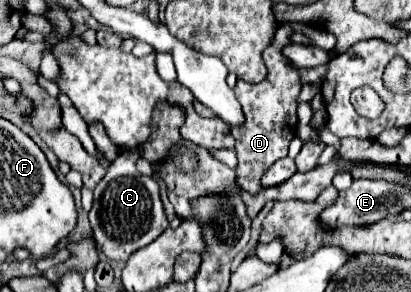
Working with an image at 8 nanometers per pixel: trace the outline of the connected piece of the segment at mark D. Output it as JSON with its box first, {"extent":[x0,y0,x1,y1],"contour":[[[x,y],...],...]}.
{"extent":[232,22,336,192],"contour":[[[284,22],[278,26],[274,44],[264,52],[264,62],[268,68],[266,80],[262,80],[258,84],[250,84],[244,80],[236,82],[234,92],[242,104],[242,110],[246,112],[246,122],[240,128],[232,128],[232,136],[236,138],[236,154],[238,154],[236,178],[238,178],[238,186],[244,188],[246,192],[260,192],[260,188],[262,188],[260,178],[276,160],[280,160],[288,154],[290,138],[296,134],[296,124],[298,124],[296,96],[302,88],[302,82],[300,82],[300,72],[294,68],[290,58],[286,58],[282,54],[282,48],[292,42],[294,32],[304,34],[306,38],[310,38],[310,42],[314,46],[318,46],[326,52],[330,52],[336,44],[334,36],[328,36],[328,32],[318,32],[316,28],[302,24],[302,22]]]}

